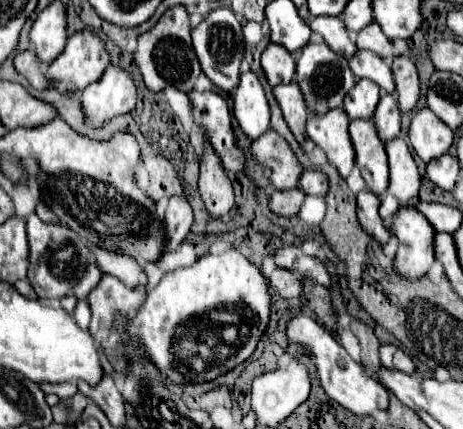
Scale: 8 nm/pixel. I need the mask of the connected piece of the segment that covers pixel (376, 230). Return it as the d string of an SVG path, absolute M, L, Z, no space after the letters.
M362 190L358 194L358 208L356 208L356 216L358 222L362 226L362 230L380 244L380 248L386 246L386 242L390 240L390 232L384 226L384 220L378 214L378 202L380 198L374 198L374 194L370 194L368 190Z

